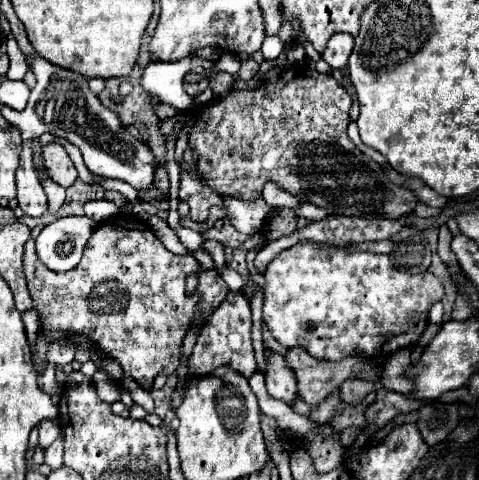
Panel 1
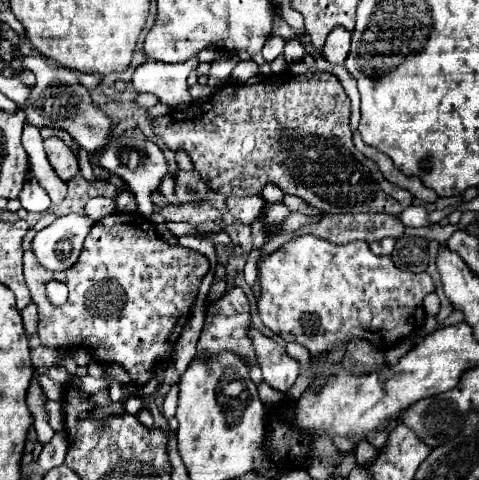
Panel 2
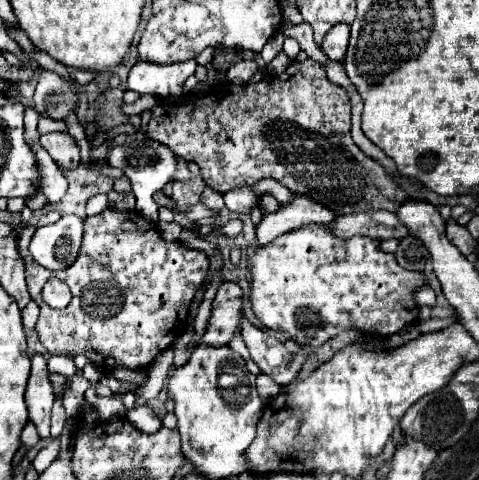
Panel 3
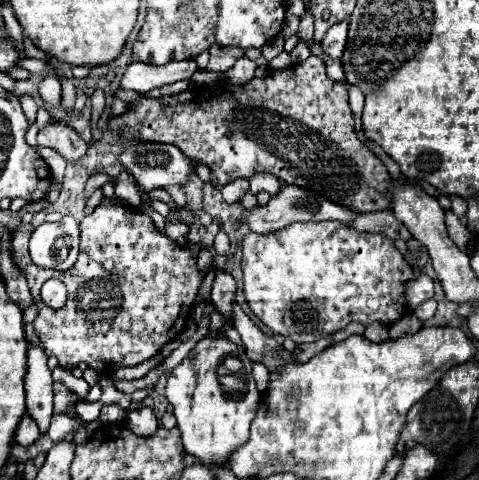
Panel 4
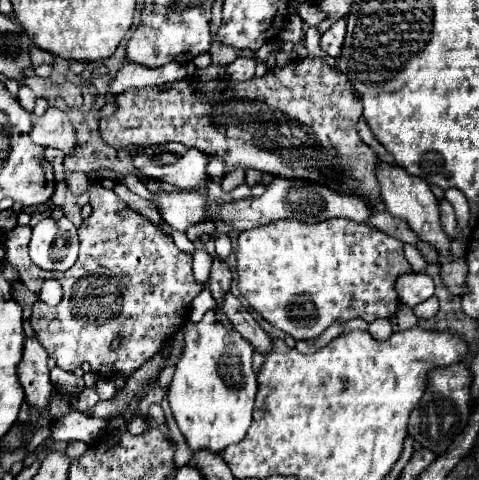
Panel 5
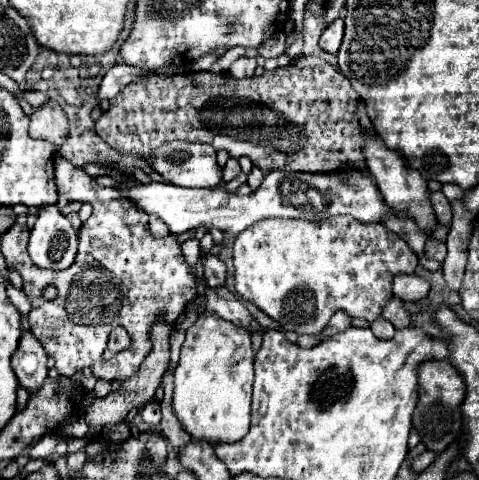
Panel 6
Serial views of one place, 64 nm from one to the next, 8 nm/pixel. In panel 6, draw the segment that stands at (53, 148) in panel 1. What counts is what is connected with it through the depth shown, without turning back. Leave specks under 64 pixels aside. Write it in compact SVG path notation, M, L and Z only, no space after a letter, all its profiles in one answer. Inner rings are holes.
M48 100L46 104L32 108L30 136L52 140L52 144L60 146L66 132L68 132L68 122L66 122L66 116L64 116L62 108L58 106L58 102Z

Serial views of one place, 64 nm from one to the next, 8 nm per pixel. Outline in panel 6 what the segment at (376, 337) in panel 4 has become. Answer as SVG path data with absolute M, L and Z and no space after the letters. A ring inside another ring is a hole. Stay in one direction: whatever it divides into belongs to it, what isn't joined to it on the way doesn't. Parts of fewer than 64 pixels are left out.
M378 318L378 320L374 320L372 324L370 324L370 330L380 338L380 340L386 340L386 338L392 338L394 336L394 332L396 332L396 328L392 326L392 322L388 322L388 320L382 320L382 318Z

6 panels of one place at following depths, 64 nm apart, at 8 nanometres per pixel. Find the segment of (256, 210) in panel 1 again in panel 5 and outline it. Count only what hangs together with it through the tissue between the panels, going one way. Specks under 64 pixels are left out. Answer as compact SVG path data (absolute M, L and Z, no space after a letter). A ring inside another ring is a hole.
M234 168L234 170L226 172L226 176L222 178L222 188L224 188L224 190L232 190L232 188L238 186L240 182L244 182L244 170Z

